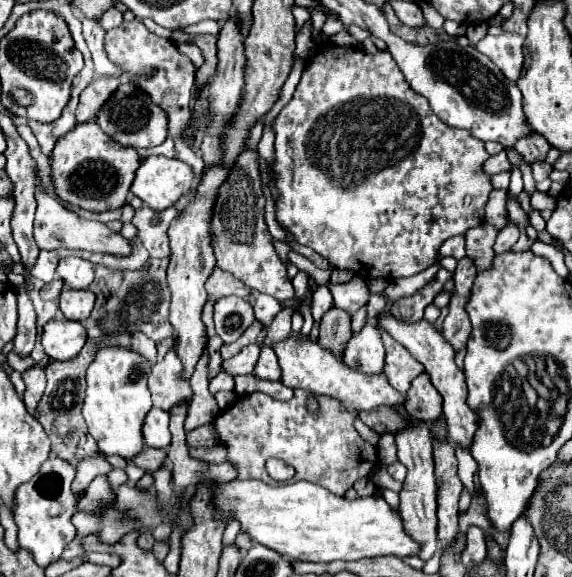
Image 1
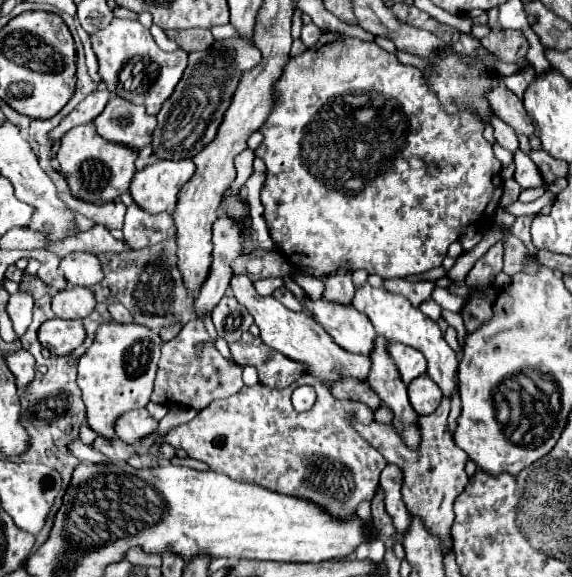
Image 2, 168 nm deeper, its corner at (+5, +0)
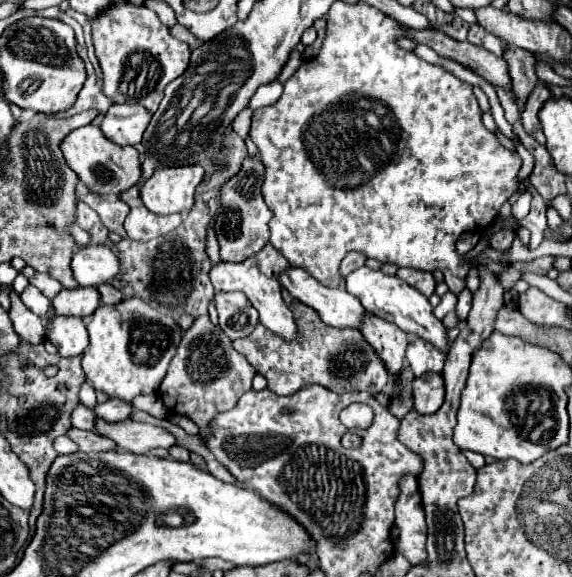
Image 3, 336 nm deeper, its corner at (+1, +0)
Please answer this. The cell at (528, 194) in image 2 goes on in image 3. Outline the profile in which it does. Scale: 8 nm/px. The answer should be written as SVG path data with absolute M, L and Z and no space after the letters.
M529 191L524 192L511 207L511 213L517 220L527 216L531 207L532 195Z

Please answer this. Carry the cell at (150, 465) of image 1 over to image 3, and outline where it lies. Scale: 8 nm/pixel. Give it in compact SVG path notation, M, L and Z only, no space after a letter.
M71 427L69 431L67 431L67 435L79 445L79 449L81 451L85 451L85 453L91 453L91 451L111 451L111 449L117 449L117 445L109 439L109 437L103 437L103 435L99 435L99 433L95 433L95 431L81 431L81 429L75 429L75 427Z

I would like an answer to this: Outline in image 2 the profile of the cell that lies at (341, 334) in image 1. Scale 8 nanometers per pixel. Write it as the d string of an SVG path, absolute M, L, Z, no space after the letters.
M339 267L335 273L331 273L325 279L325 293L323 297L327 301L339 301L339 303L351 303L351 297L355 293L353 281L351 281L351 269Z

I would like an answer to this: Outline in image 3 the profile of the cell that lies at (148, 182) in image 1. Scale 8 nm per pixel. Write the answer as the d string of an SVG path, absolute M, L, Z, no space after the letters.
M201 165L157 169L141 187L143 205L155 215L173 215L193 207L197 185L203 181Z

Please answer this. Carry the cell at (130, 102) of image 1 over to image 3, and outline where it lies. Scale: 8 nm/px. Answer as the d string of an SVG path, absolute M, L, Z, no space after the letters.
M111 105L103 117L101 131L117 145L139 145L151 113L141 105Z

